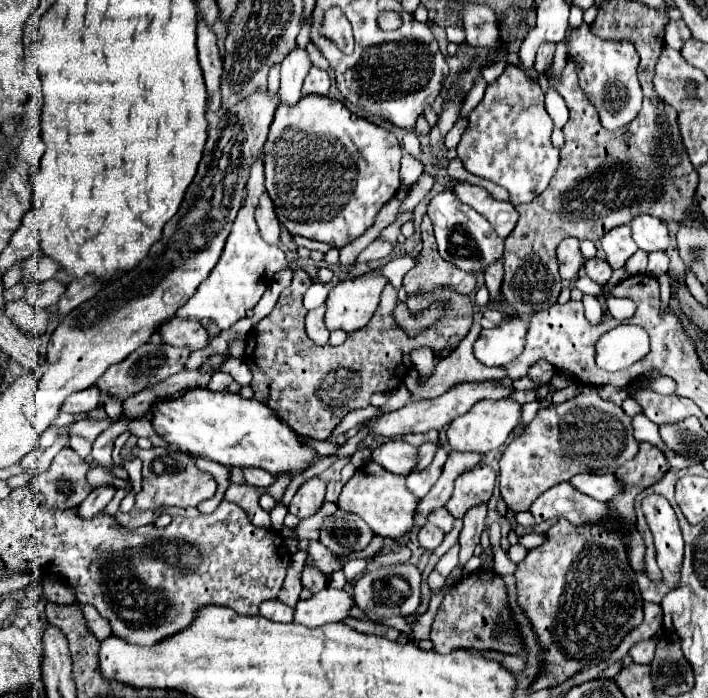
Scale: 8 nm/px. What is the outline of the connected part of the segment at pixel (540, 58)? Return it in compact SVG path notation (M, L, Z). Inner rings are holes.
M544 42L540 48L538 48L538 54L536 54L536 72L544 72L548 64L552 64L554 60L554 50L556 50L556 44L554 42Z

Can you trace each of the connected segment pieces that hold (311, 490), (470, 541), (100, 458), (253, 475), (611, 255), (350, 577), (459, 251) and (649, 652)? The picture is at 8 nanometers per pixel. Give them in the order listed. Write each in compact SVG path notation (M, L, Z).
M312 478L308 480L298 492L296 496L292 498L288 510L290 514L298 516L298 518L310 518L312 514L316 514L320 508L322 508L322 502L324 502L324 482L318 480L318 478Z
M486 504L470 508L462 520L464 526L460 532L460 566L464 566L472 558L474 548L480 542L480 534L484 530L484 520L486 520Z
M122 420L122 422L116 422L116 424L112 424L108 430L104 430L96 440L94 440L94 444L92 444L92 458L100 464L100 466L104 466L106 470L110 470L110 466L112 466L112 448L114 448L114 440L122 434L122 432L126 432L126 428L128 428L128 420Z
M242 468L246 484L252 484L256 488L268 488L270 484L274 484L274 476L270 472L264 472L260 468Z
M618 226L608 234L604 234L600 246L606 252L606 262L612 268L622 268L628 262L628 258L638 250L628 226Z
M354 560L346 562L346 566L344 566L344 576L346 576L346 580L348 580L348 582L354 582L354 580L366 570L366 564L368 564L368 562L364 562L364 560L360 560L358 564L354 564Z
M442 192L432 198L428 206L428 216L434 224L434 234L438 242L438 252L446 262L452 262L462 272L484 272L490 264L502 258L504 240L494 232L484 216L480 216L470 206L462 204L456 194Z
M650 638L646 642L638 642L632 646L630 650L630 656L636 664L650 664L652 656L654 656L654 648L656 648L656 640Z

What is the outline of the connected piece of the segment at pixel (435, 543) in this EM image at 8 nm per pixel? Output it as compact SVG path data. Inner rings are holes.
M426 524L420 532L418 532L418 542L424 550L436 550L444 540L444 532L440 532L440 528L436 528L434 524Z

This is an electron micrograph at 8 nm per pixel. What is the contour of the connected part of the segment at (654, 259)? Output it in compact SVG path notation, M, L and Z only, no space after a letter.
M652 252L650 262L648 262L648 274L650 276L660 276L669 270L669 258L664 252Z

